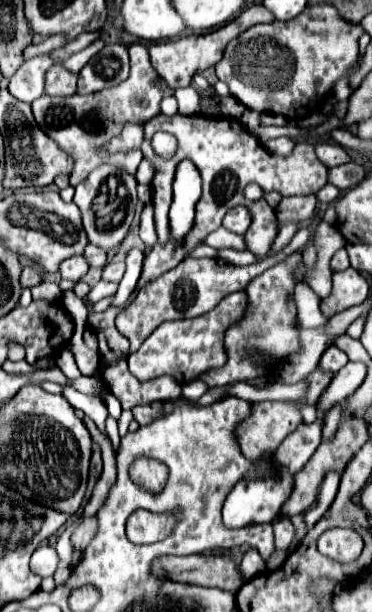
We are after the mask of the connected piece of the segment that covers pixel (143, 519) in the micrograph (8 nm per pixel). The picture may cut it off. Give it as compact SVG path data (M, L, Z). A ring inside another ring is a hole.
M137 509L126 522L126 535L131 543L157 543L167 539L177 525L177 517L171 513L151 513Z

